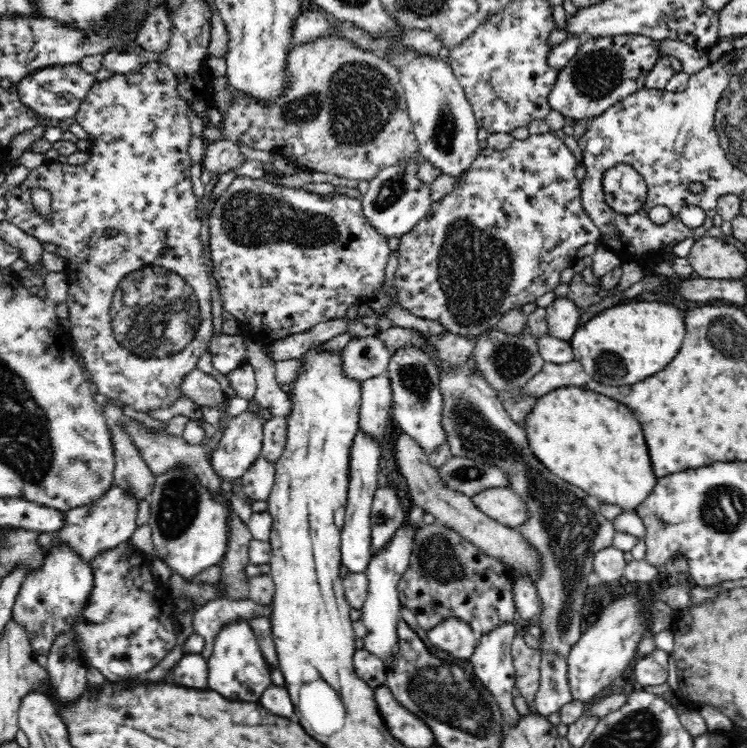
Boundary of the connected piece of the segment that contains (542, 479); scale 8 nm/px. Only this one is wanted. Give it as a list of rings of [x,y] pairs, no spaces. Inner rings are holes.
[[[419,332],[424,337],[424,350],[433,360],[440,372],[440,391],[443,396],[442,430],[446,431],[446,442],[452,455],[468,458],[488,466],[497,466],[507,476],[507,487],[511,488],[524,501],[528,518],[518,527],[528,544],[531,544],[539,552],[541,558],[541,571],[536,588],[541,601],[539,650],[543,652],[555,652],[556,655],[568,659],[570,650],[582,636],[582,622],[584,622],[584,604],[588,588],[595,578],[593,571],[594,555],[603,548],[610,547],[617,532],[611,520],[604,517],[600,511],[601,501],[598,497],[562,480],[553,472],[550,472],[536,458],[528,439],[526,431],[518,426],[502,406],[497,397],[496,389],[492,388],[480,372],[471,372],[467,367],[467,360],[472,355],[476,337],[468,338],[450,332],[438,336],[427,336],[425,332]]]

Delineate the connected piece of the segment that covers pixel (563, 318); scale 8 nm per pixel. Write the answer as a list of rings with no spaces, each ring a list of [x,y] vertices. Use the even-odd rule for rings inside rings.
[[[556,297],[545,307],[547,313],[548,335],[570,341],[578,326],[578,320],[583,313],[568,298]]]

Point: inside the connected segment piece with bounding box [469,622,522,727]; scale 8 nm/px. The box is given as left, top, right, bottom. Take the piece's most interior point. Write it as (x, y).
(491, 661)

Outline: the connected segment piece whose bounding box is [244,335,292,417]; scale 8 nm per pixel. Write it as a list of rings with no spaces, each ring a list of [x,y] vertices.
[[[245,335],[244,338],[248,349],[247,360],[254,367],[257,378],[253,401],[256,401],[258,406],[270,410],[274,417],[288,416],[292,412],[292,403],[276,380],[275,362],[262,352],[258,344],[249,341],[249,335]]]

